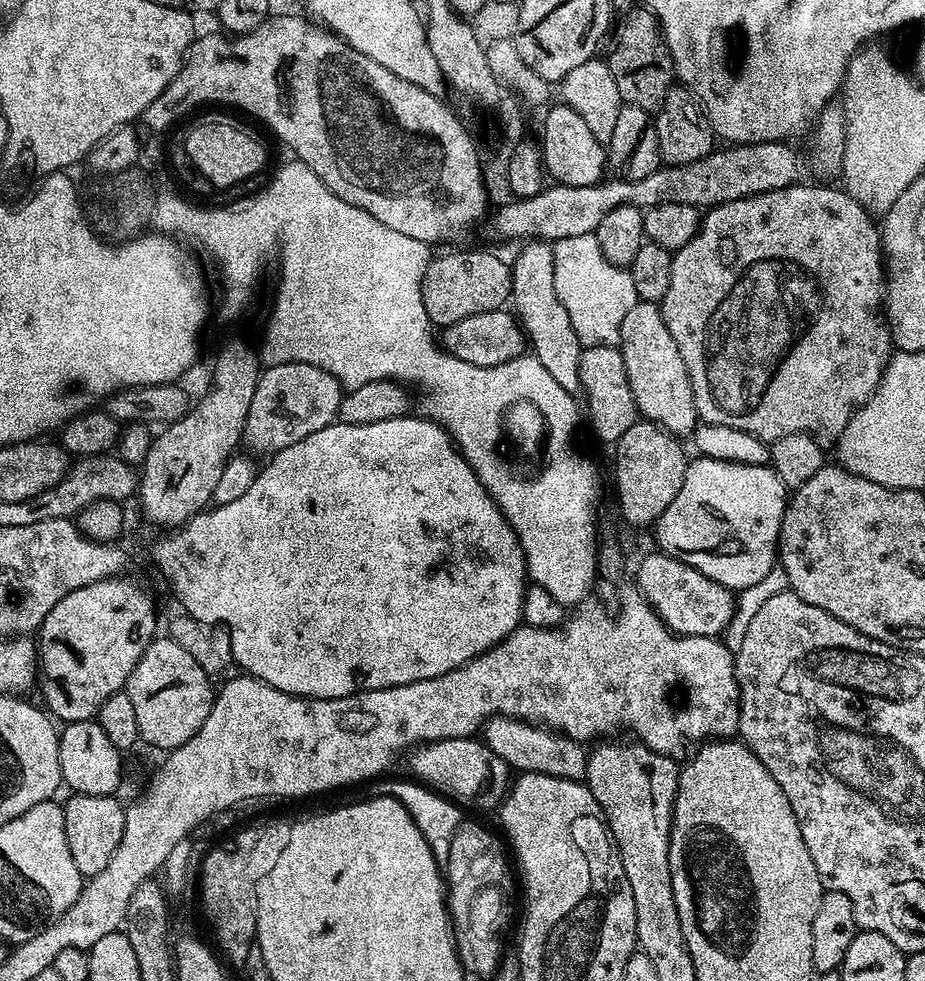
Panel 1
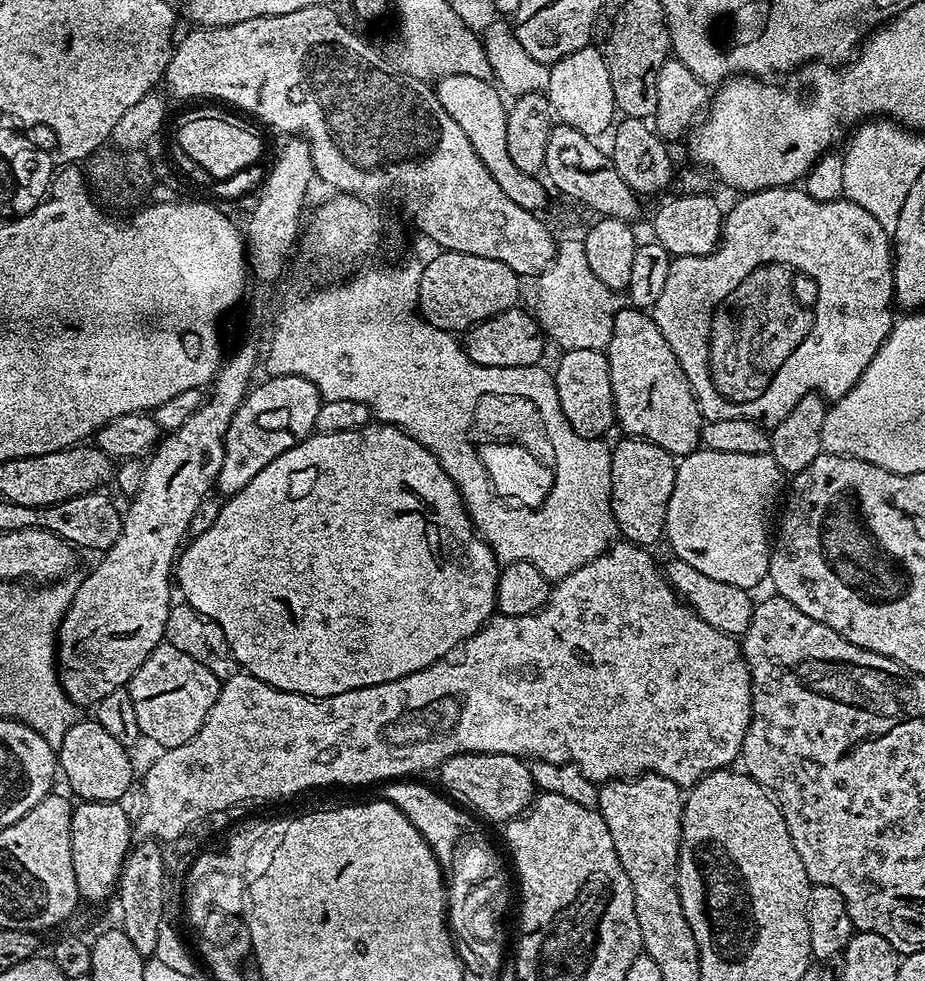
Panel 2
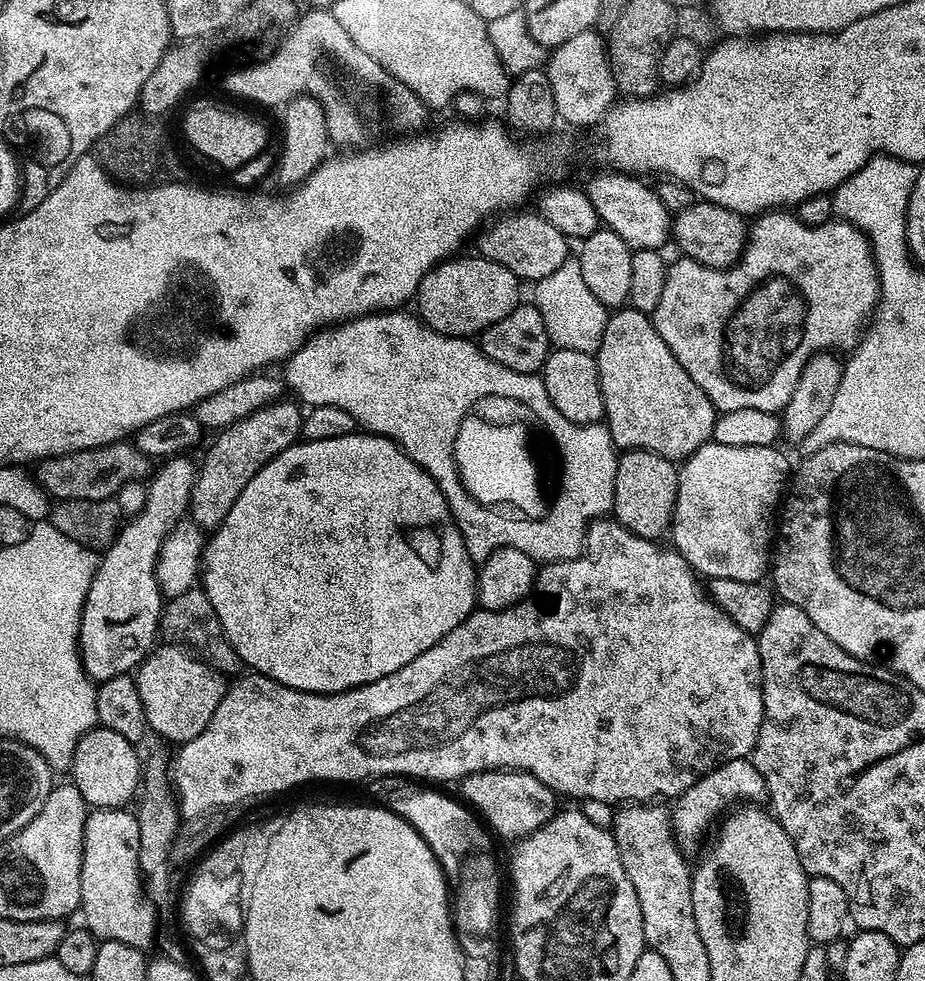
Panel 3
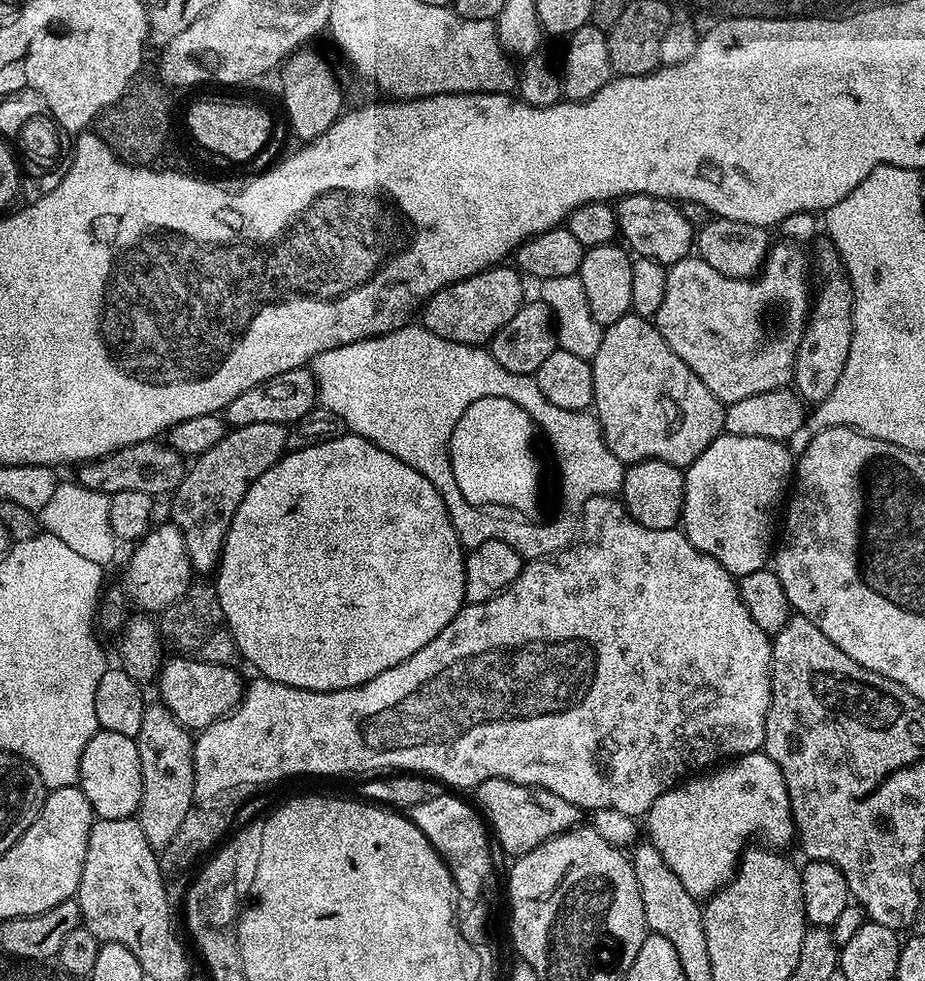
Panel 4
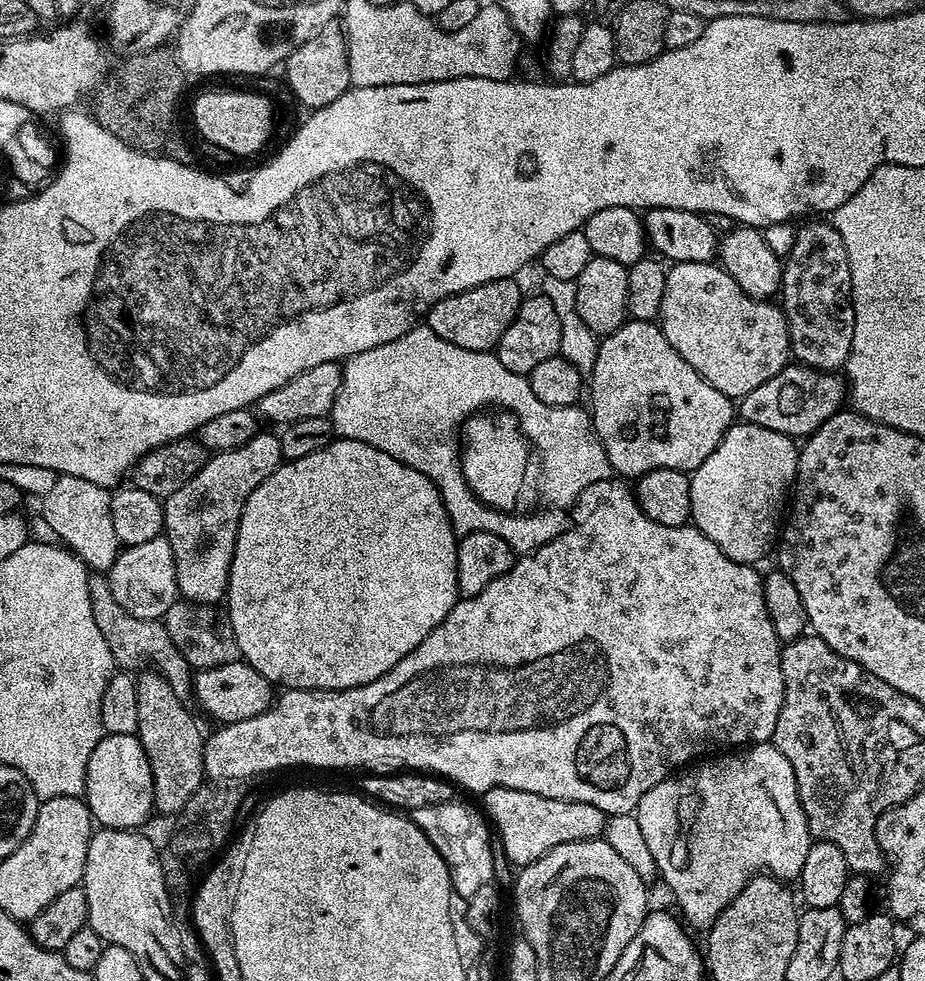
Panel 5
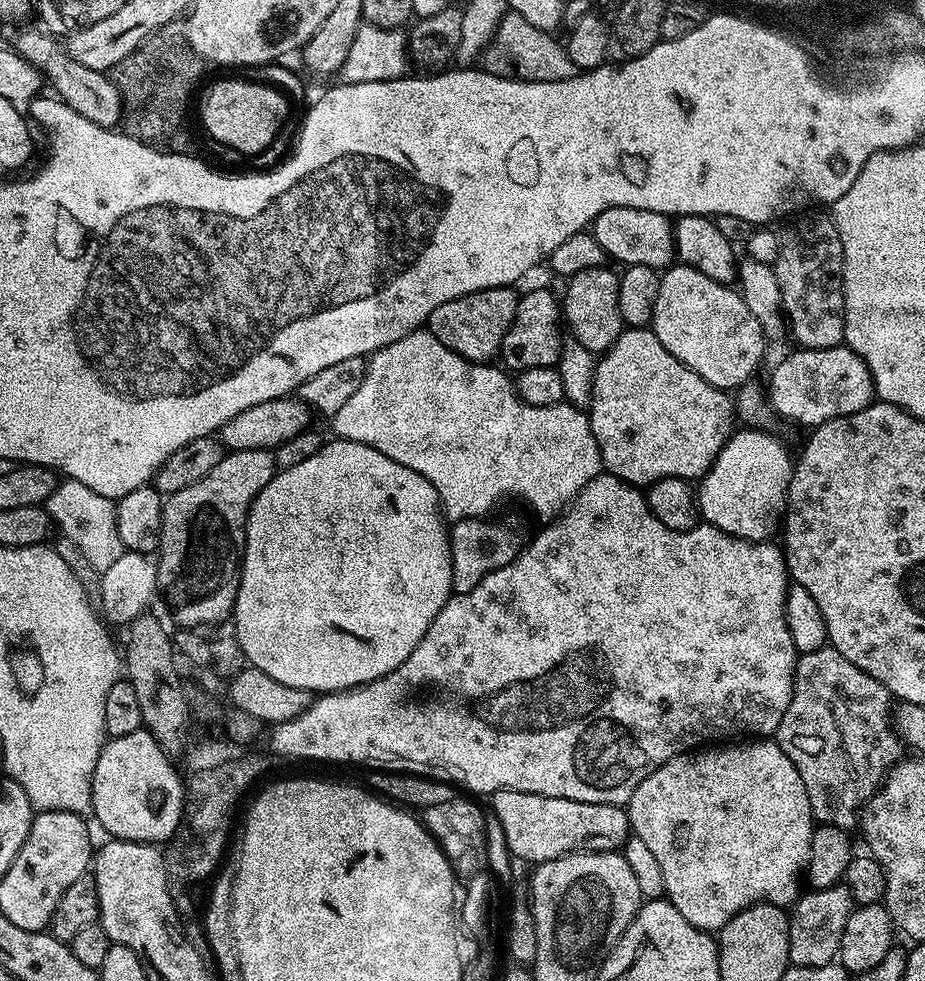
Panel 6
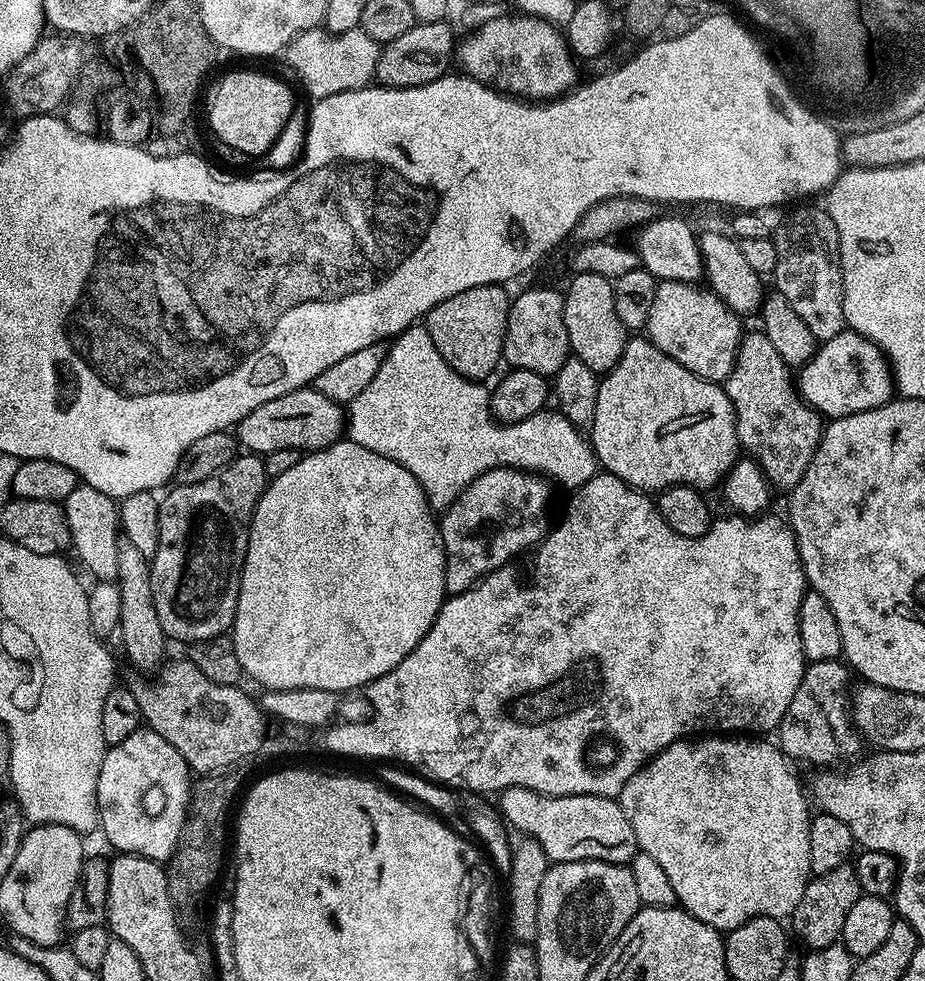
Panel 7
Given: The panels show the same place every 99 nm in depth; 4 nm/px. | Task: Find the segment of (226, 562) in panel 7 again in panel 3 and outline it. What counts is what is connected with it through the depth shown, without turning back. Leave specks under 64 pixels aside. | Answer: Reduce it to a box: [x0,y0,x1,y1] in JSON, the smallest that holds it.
[188,398,302,530]

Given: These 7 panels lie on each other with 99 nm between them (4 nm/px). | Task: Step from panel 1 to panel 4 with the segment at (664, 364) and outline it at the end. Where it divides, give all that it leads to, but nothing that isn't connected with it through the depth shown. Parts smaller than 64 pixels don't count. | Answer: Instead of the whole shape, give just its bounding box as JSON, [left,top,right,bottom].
[590,314,725,470]

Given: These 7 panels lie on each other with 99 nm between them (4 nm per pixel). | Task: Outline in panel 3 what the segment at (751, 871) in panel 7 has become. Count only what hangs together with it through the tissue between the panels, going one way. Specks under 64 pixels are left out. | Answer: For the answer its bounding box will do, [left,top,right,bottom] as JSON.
[671,759,765,854]

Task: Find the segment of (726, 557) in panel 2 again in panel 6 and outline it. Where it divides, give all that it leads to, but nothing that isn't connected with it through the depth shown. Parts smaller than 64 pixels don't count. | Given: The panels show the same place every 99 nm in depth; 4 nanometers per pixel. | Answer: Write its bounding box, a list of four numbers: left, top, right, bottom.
[698,426,794,542]

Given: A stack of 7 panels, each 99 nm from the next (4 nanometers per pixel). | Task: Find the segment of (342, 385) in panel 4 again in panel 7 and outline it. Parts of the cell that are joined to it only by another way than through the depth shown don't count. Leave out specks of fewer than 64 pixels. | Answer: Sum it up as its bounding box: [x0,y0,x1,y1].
[347,326,598,510]

